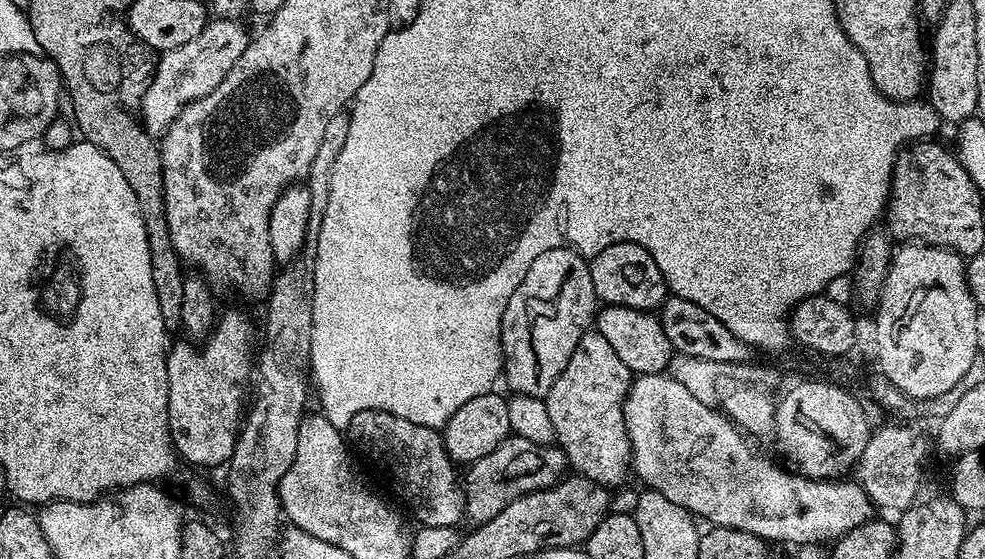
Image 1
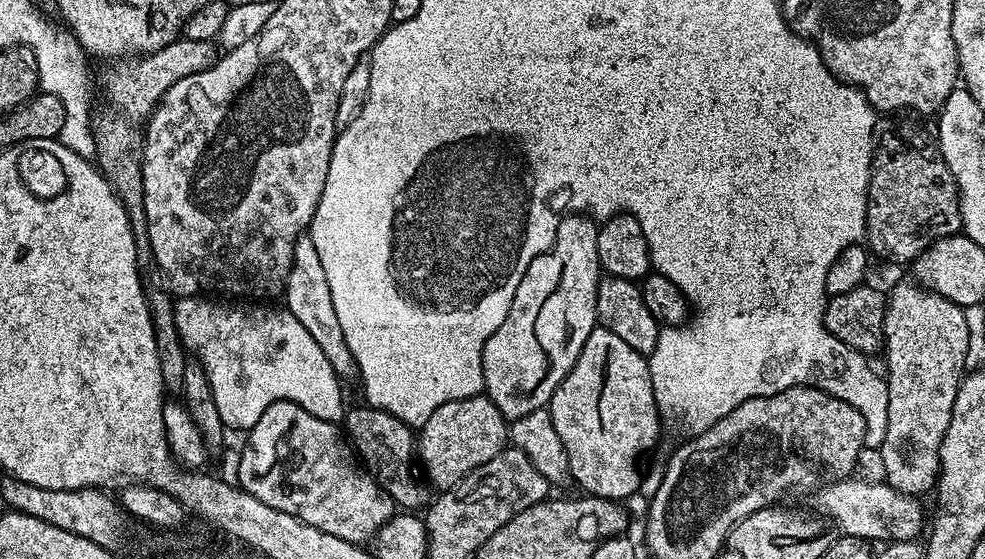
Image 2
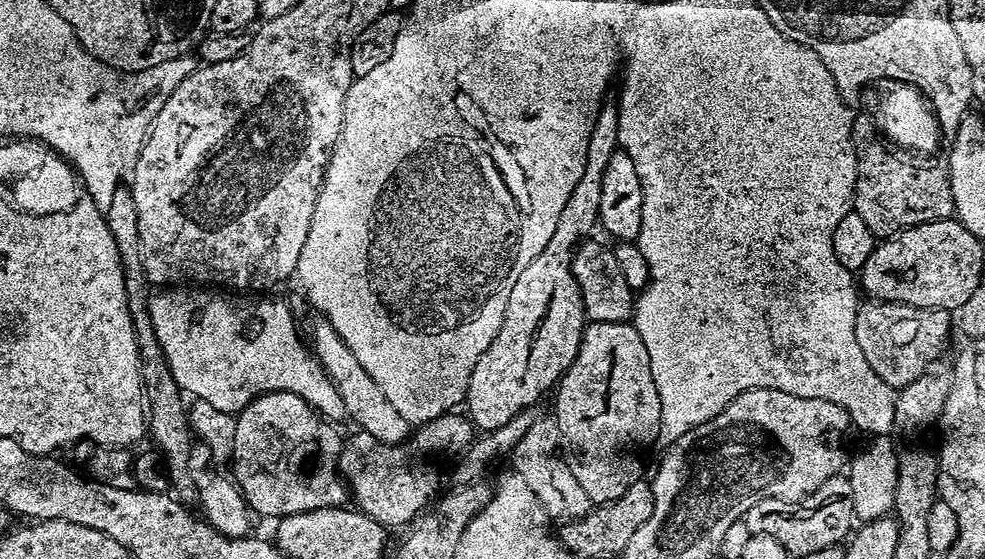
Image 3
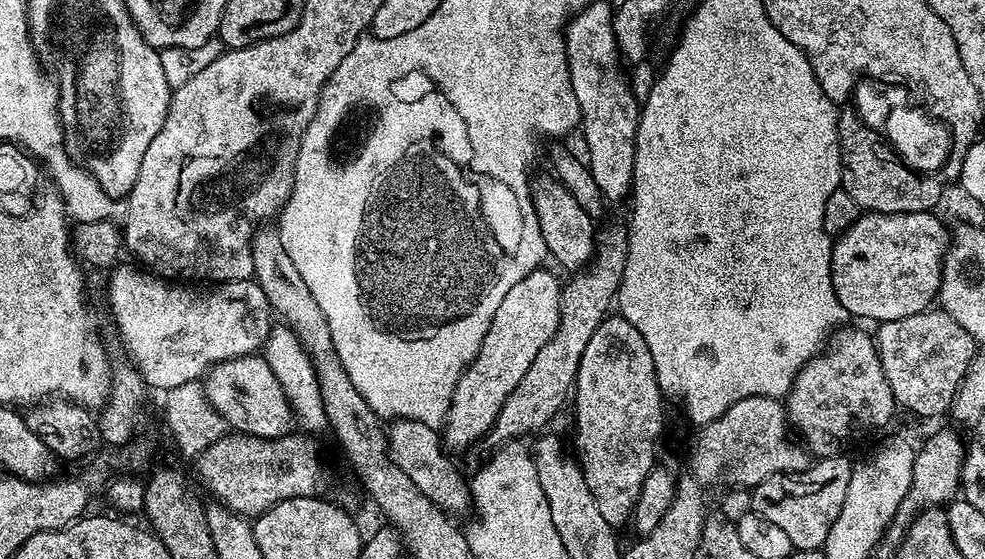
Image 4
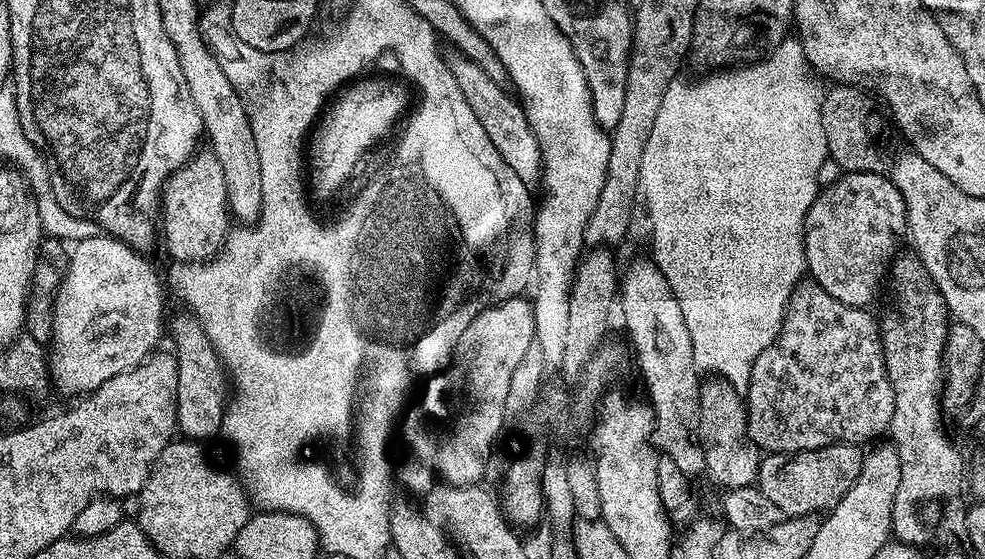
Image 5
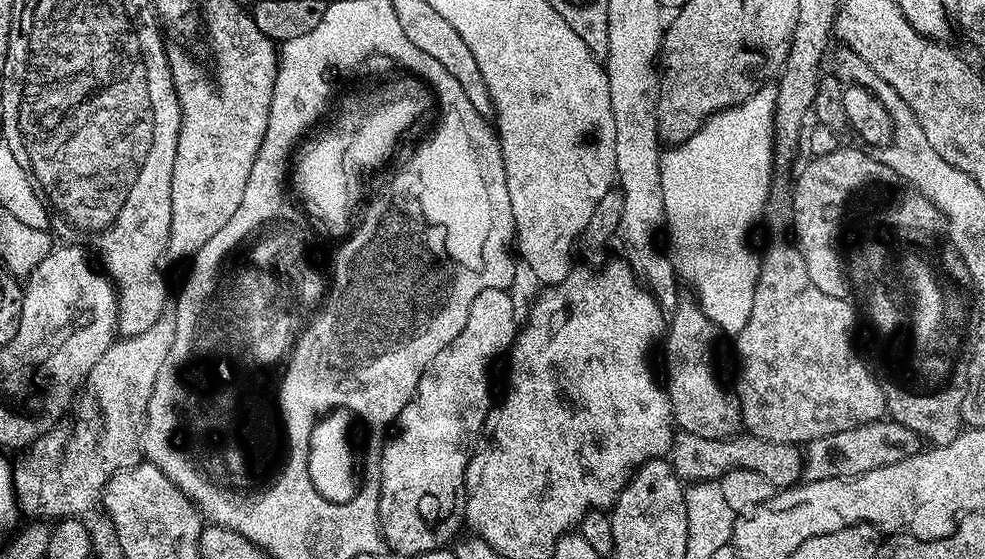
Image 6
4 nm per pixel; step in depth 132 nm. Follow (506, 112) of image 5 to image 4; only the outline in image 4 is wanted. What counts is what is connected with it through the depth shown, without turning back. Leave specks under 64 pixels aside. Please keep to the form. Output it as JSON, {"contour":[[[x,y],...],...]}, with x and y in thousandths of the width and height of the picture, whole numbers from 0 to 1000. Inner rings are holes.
{"contour":[[[556,315],[550,317],[545,329],[543,324],[540,336],[540,367],[556,442],[556,458],[564,463],[573,479],[588,483],[601,463],[605,449],[607,401],[599,383],[595,383],[595,376],[591,376],[591,369],[587,369],[587,361],[583,361],[583,347],[579,347],[575,333]]]}

